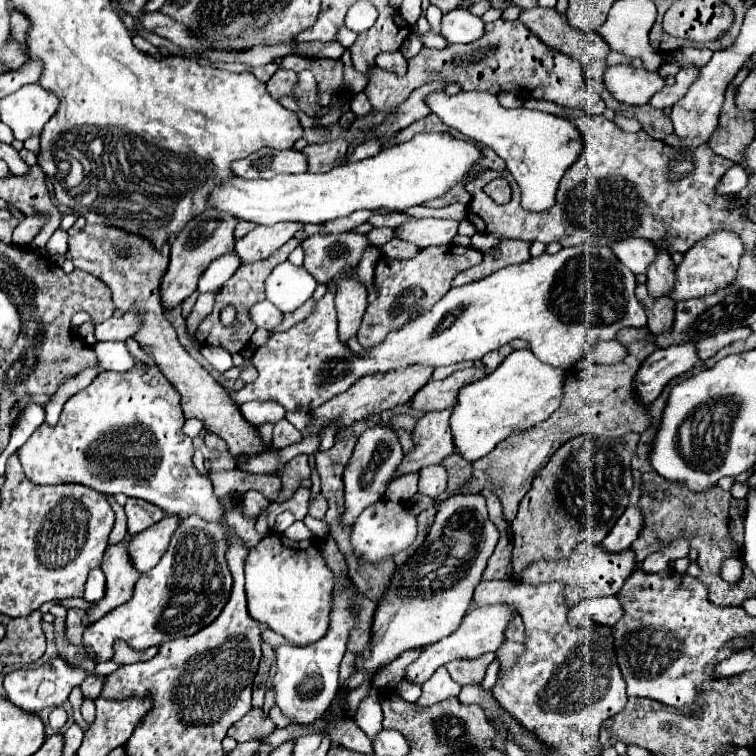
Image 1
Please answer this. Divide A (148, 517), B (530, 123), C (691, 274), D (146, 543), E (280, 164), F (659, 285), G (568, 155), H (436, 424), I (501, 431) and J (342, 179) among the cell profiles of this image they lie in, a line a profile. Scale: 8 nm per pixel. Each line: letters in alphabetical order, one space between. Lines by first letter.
A
B G
C
D
E
F
H
I
J

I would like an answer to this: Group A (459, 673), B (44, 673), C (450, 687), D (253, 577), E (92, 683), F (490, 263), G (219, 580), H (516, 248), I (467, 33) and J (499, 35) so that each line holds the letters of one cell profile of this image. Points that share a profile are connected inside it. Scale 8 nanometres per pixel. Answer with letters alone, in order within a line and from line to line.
A
B
C
D
E
F H
G
I
J

